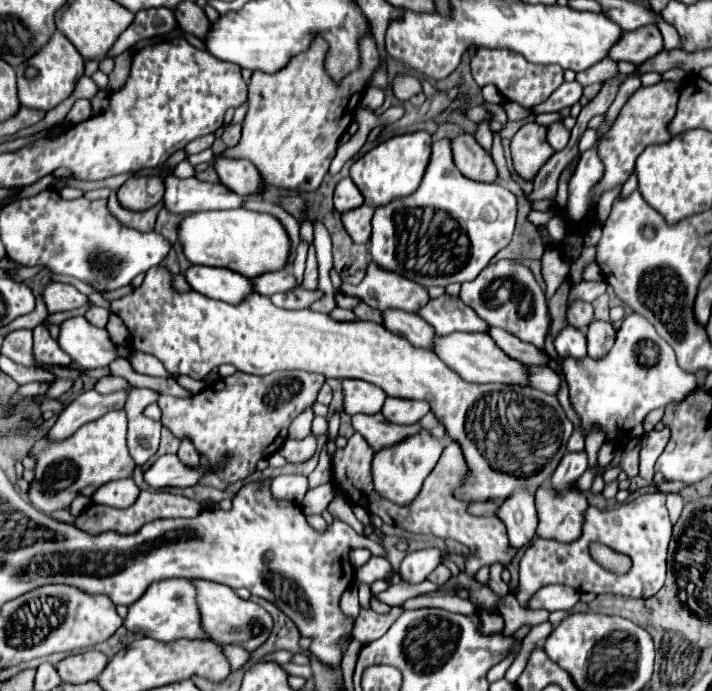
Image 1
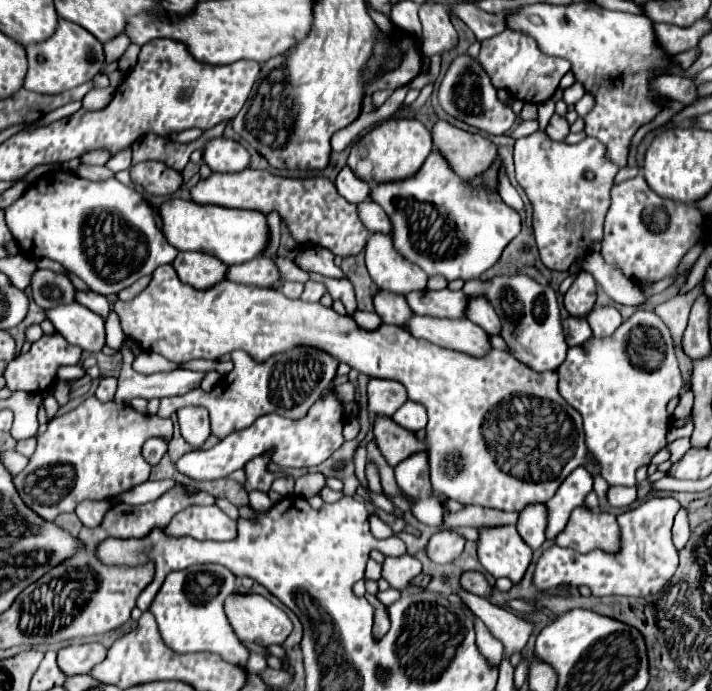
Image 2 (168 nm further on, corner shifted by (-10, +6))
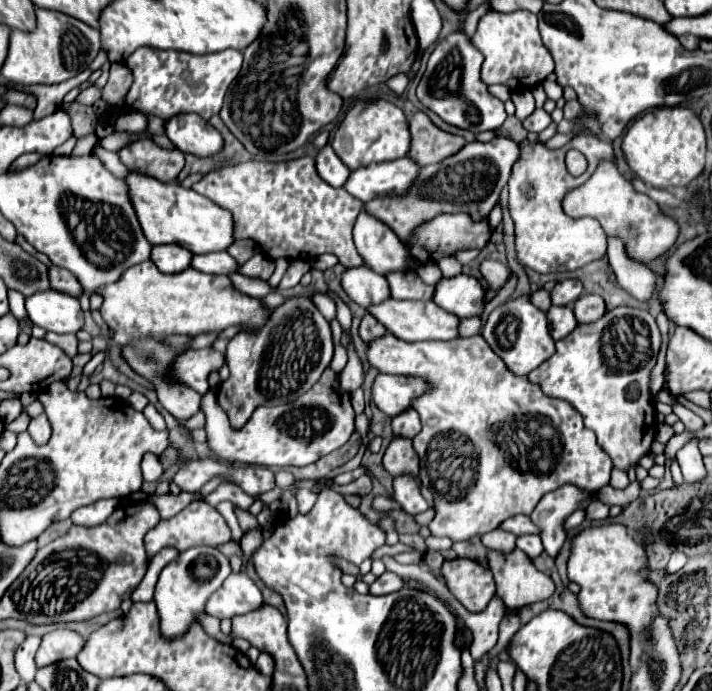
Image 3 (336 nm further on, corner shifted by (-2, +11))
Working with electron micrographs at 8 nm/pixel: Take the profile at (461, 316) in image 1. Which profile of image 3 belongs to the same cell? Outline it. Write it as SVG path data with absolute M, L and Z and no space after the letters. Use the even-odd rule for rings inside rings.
M390 273L386 275L390 293L394 299L408 299L408 301L432 301L434 299L434 285L426 285L416 273Z

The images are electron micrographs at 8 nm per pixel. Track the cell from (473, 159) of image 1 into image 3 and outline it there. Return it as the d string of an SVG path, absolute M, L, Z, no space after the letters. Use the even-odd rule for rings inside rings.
M418 111L410 119L410 133L412 133L412 147L408 155L414 161L418 161L420 167L444 161L446 157L452 157L454 153L458 153L462 145L466 145L464 137L442 131L422 111Z

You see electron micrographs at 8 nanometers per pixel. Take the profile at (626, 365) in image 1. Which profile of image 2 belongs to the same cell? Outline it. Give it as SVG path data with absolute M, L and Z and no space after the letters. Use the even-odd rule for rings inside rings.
M638 308L616 328L612 336L592 336L582 346L570 348L566 360L556 372L560 396L584 418L586 444L602 464L602 478L610 486L636 486L636 470L640 466L648 466L652 458L668 444L666 434L670 428L670 416L666 414L666 404L682 390L682 376L668 326L652 310Z

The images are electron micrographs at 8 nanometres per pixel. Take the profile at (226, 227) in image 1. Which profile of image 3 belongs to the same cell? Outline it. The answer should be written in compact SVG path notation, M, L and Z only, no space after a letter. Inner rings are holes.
M130 173L126 183L130 187L130 199L138 213L142 231L152 245L178 243L196 255L206 255L214 251L226 251L236 241L232 213L198 195L196 191L184 189L178 183L162 183L136 173Z

